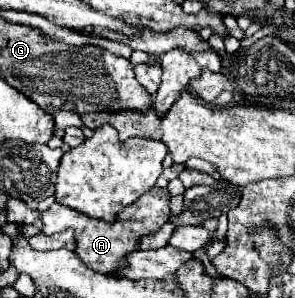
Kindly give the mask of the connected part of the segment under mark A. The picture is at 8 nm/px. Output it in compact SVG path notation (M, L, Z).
M154 187L148 193L144 193L134 205L124 209L114 223L92 219L80 211L74 211L60 203L54 203L48 211L42 213L42 223L44 223L42 233L54 235L64 229L74 229L74 237L76 237L76 245L78 245L76 255L80 257L80 261L84 261L90 269L100 271L100 273L118 273L120 269L124 269L128 253L138 249L140 239L150 233L156 233L170 219L168 199L170 199L168 189Z

